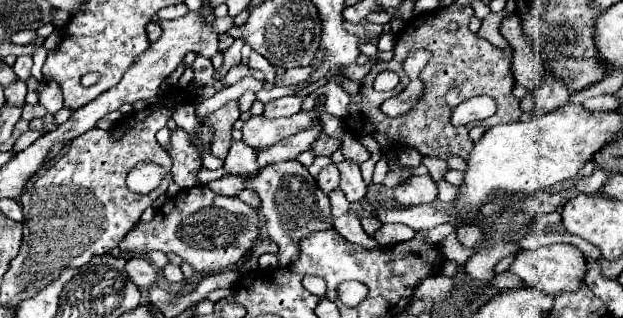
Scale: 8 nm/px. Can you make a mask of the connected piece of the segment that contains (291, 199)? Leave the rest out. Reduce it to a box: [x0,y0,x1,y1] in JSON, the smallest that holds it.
[249,161,333,267]

